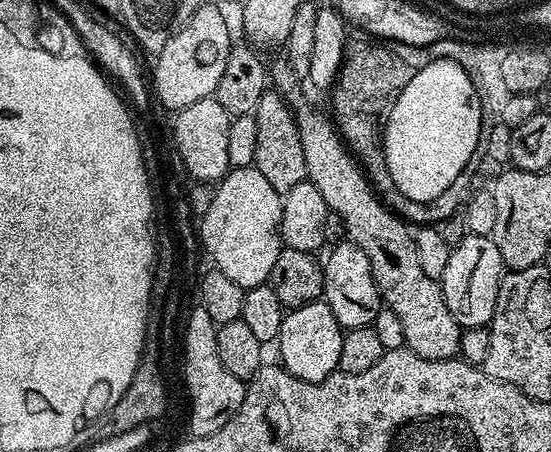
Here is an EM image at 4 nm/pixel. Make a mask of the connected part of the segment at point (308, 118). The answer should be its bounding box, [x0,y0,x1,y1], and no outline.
[294,108,463,360]

